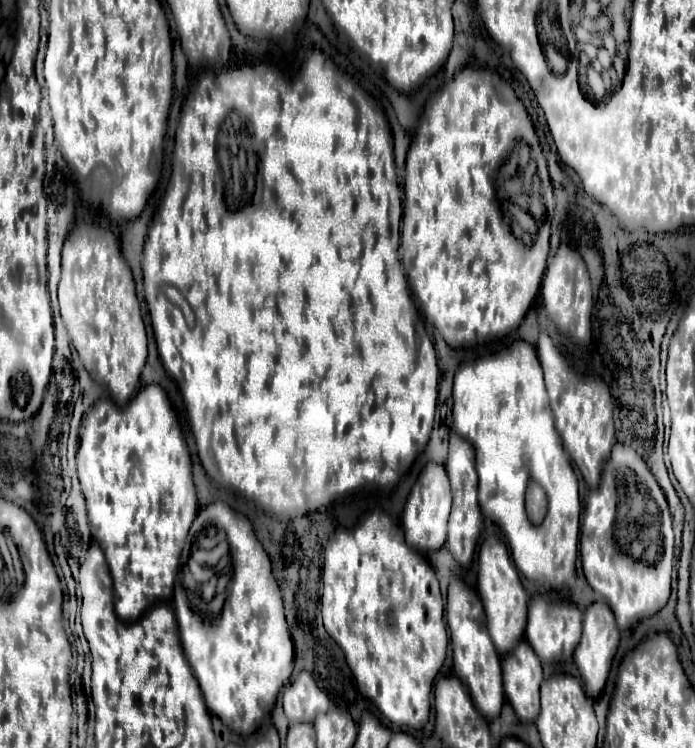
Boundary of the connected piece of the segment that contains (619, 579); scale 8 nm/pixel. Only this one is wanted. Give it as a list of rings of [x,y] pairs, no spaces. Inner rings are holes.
[[[615,445],[613,455],[605,461],[601,481],[597,489],[589,491],[585,501],[581,531],[579,531],[579,551],[587,583],[595,593],[599,593],[611,611],[615,613],[619,629],[629,629],[643,617],[657,613],[669,599],[671,593],[671,571],[673,571],[673,529],[667,499],[651,475],[647,463],[641,455],[635,455],[631,447]]]

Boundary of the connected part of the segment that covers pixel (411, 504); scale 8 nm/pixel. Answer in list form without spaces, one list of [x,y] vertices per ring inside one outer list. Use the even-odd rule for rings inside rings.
[[[429,461],[421,471],[417,483],[413,485],[403,509],[403,531],[407,543],[419,549],[421,553],[441,549],[447,539],[449,511],[451,511],[451,487],[449,487],[447,471],[443,465]]]

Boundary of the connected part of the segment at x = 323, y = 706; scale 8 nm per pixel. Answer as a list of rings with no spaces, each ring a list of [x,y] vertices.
[[[301,671],[283,691],[283,709],[291,723],[313,721],[317,713],[329,709],[329,697],[321,691],[309,671]]]

